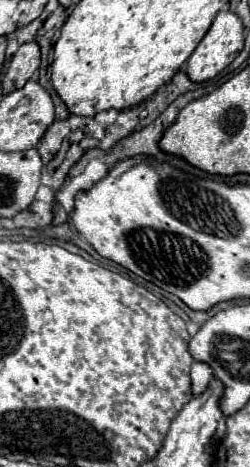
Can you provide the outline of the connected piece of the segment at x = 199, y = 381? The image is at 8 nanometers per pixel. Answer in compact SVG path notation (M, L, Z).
M194 362L190 376L192 376L192 392L200 394L200 392L204 392L208 388L208 382L212 380L214 374L212 374L212 368L208 364Z

